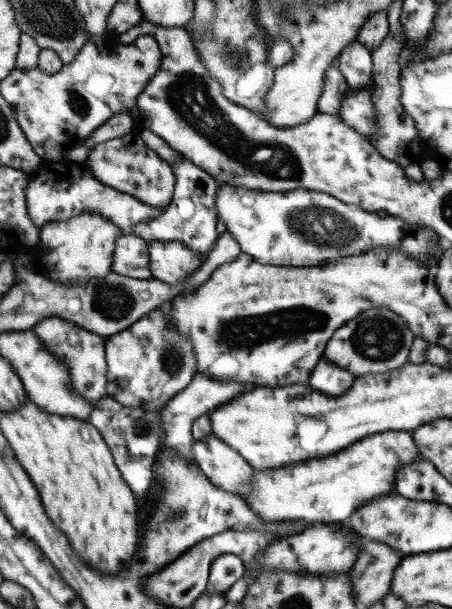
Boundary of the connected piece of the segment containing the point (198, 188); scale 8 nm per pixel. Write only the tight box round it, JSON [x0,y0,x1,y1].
[127,152,219,254]

